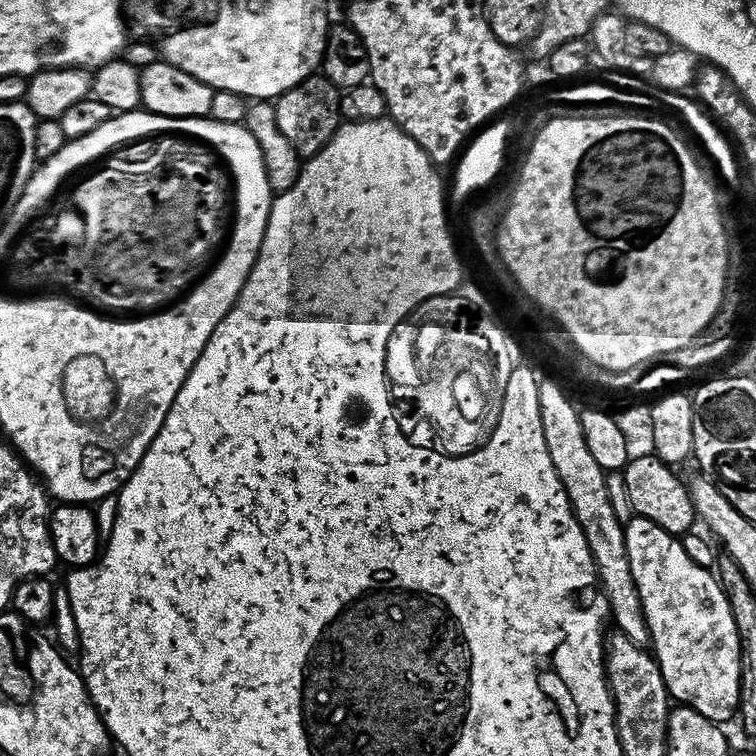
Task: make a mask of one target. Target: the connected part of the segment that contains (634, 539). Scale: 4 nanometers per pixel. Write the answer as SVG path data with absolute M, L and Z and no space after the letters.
M633 515L631 519L624 524L624 546L648 623L650 648L660 665L669 697L711 720L725 722L731 716L733 719L740 707L740 631L728 593L717 577L715 580L698 561L692 560L673 533L662 530L662 526L645 516Z

